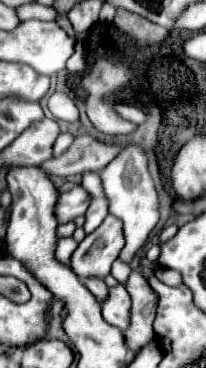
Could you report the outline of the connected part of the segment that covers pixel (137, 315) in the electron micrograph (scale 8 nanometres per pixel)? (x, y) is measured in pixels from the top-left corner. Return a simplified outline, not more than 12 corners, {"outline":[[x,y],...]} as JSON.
{"outline":[[132,270],[126,346],[134,352],[154,340],[158,294]]}

